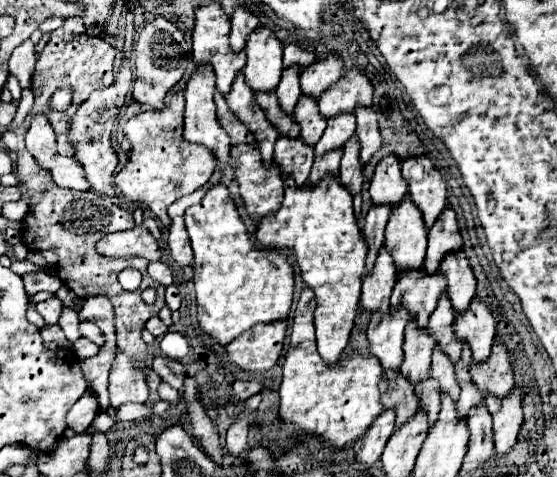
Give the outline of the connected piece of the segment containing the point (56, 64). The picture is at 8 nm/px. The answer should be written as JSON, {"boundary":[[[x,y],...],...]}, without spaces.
{"boundary":[[[80,17],[64,19],[64,25],[50,35],[50,41],[42,49],[42,55],[36,61],[36,71],[32,77],[32,93],[36,97],[34,103],[38,101],[38,105],[46,105],[46,97],[50,97],[58,87],[72,89],[72,105],[66,111],[48,113],[48,119],[56,131],[56,145],[62,155],[72,155],[72,145],[68,145],[68,139],[66,139],[66,121],[70,121],[78,105],[84,103],[92,91],[106,89],[114,83],[114,71],[112,71],[114,55],[116,55],[114,47],[110,47],[104,39],[86,35],[86,29]]]}

